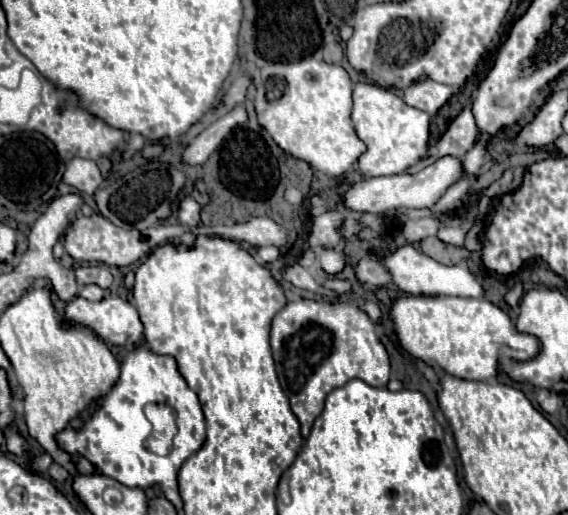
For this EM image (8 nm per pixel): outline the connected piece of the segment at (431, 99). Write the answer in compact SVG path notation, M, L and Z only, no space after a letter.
M423 80L413 86L409 86L403 94L403 100L423 112L429 112L431 116L439 112L439 108L453 96L453 90L445 84L439 84L435 80Z

